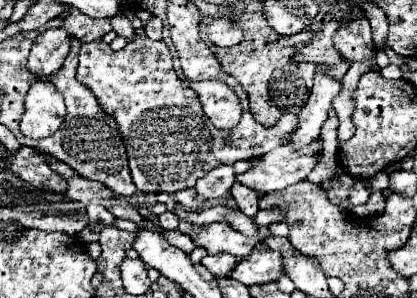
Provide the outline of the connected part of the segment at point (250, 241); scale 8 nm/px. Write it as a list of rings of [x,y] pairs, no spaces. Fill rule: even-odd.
[[[179,222],[179,230],[189,234],[193,242],[197,246],[203,246],[209,254],[229,252],[237,256],[237,260],[245,260],[253,252],[255,244],[262,243],[271,236],[268,226],[262,226],[258,229],[259,233],[256,237],[247,238],[235,228],[231,228],[227,222],[215,222],[209,226],[193,226],[187,222]],[[261,236],[264,236],[262,240],[260,240]]]

